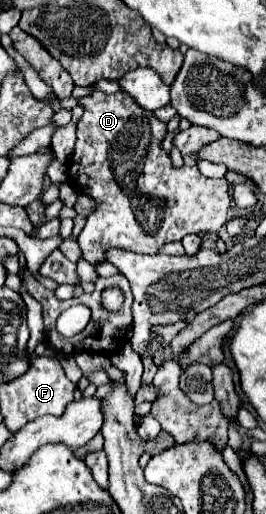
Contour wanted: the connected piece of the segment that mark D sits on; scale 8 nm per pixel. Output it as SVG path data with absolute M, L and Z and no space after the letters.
M94 90L80 104L86 112L78 122L78 140L68 162L68 174L72 186L76 184L82 194L98 202L96 212L88 216L78 236L80 250L90 264L104 262L110 246L158 254L164 244L178 242L186 234L216 232L226 224L228 182L206 178L188 166L174 170L170 156L160 150L166 124L154 112L140 108L124 92L104 94Z

